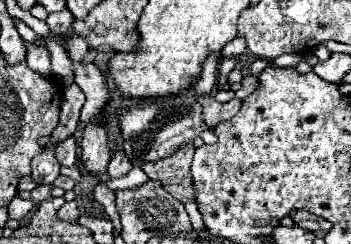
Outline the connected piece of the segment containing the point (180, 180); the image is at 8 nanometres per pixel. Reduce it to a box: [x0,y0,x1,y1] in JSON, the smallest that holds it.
[141,145,195,203]

